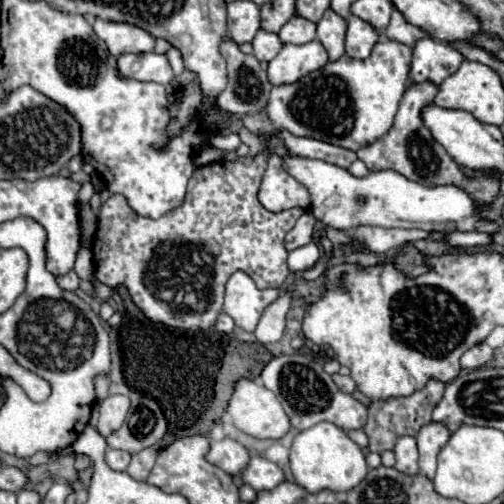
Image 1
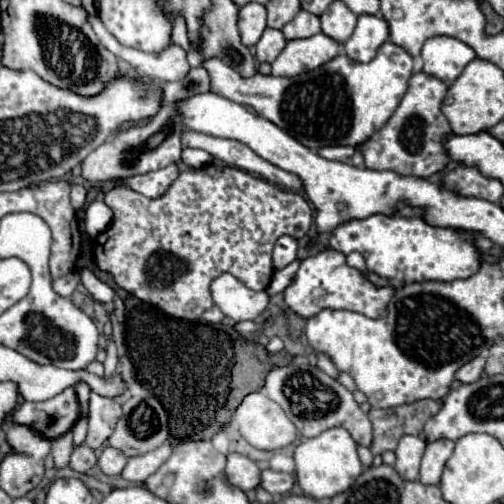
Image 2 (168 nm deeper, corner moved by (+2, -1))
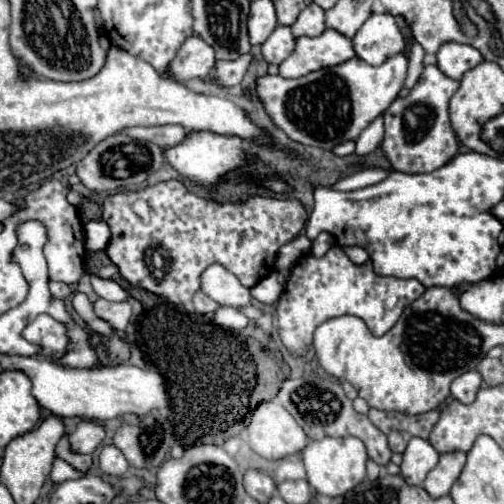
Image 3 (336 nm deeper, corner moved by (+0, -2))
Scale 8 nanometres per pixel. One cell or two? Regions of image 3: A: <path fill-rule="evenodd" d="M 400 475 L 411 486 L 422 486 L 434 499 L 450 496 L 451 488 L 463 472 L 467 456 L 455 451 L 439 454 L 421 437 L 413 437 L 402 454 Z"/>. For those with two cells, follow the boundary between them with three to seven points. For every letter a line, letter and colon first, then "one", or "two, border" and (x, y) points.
A: two, border (440, 454), (435, 466), (424, 478), (422, 485)

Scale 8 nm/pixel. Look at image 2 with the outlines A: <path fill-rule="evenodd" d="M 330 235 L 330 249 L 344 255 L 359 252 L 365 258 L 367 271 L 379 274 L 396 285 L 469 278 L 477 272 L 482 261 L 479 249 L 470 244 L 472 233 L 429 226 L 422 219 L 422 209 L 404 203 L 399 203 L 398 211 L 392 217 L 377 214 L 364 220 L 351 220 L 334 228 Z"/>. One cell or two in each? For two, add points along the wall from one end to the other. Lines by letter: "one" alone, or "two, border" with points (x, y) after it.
A: one

